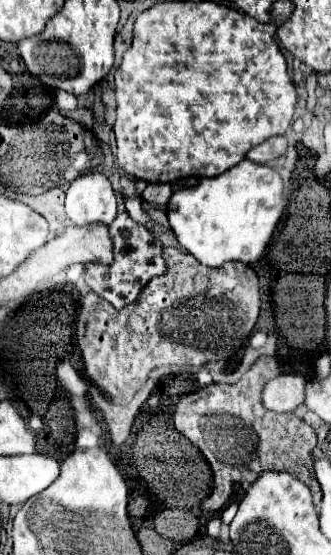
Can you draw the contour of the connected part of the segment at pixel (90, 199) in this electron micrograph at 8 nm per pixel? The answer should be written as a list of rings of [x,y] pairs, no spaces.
[[[87,173],[77,177],[67,191],[65,211],[71,223],[85,227],[85,223],[111,223],[117,215],[117,201],[111,181],[101,173]]]

